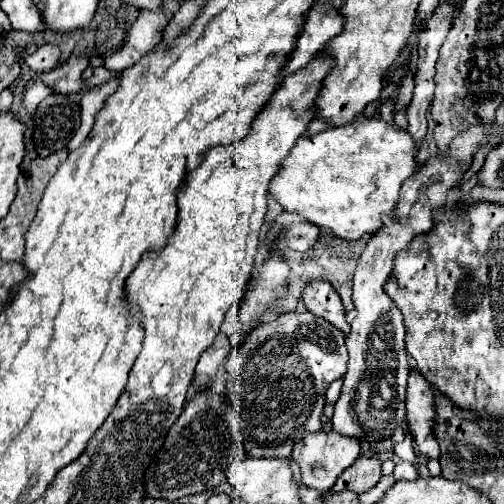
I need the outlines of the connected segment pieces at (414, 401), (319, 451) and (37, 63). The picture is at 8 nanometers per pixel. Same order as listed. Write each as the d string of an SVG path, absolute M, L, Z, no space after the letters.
M410 370L406 386L406 418L413 442L416 442L416 452L438 458L440 446L432 430L436 424L434 394L436 390L426 382L426 378L416 370Z
M336 430L330 432L306 432L304 438L296 440L294 450L292 450L292 460L300 466L302 474L302 484L308 488L314 488L318 492L326 492L332 488L332 484L338 480L338 476L356 462L360 456L360 440L342 436Z
M46 44L41 46L34 54L24 54L24 64L28 64L34 72L48 72L56 68L60 62L60 48Z

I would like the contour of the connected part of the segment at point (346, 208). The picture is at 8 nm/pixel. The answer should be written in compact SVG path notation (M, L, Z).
M354 120L346 126L328 128L314 136L300 136L290 156L282 162L278 174L270 180L268 194L280 202L284 212L298 214L302 220L316 224L342 240L354 242L364 234L374 234L382 228L382 216L392 212L402 182L416 170L414 156L416 150L408 132L402 132L384 120Z

